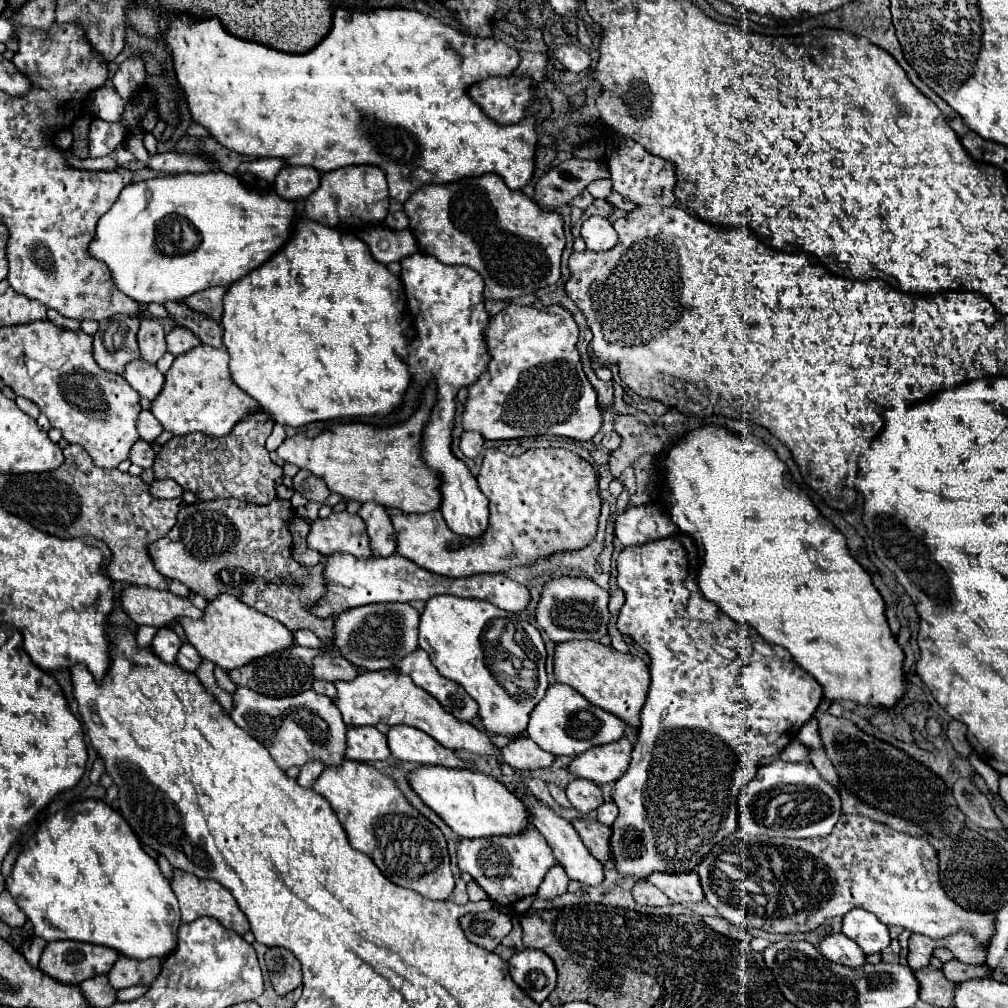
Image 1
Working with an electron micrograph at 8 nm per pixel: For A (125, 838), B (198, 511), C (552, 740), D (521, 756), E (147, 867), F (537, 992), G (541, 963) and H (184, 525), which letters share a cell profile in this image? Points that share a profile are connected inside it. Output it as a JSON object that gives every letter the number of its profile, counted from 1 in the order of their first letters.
{"A":1,"B":2,"C":3,"D":4,"E":1,"F":5,"G":5,"H":2}

